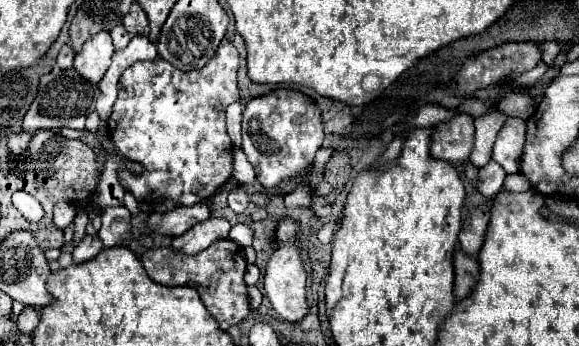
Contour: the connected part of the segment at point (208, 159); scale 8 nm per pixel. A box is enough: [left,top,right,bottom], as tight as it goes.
[108,40,238,206]

